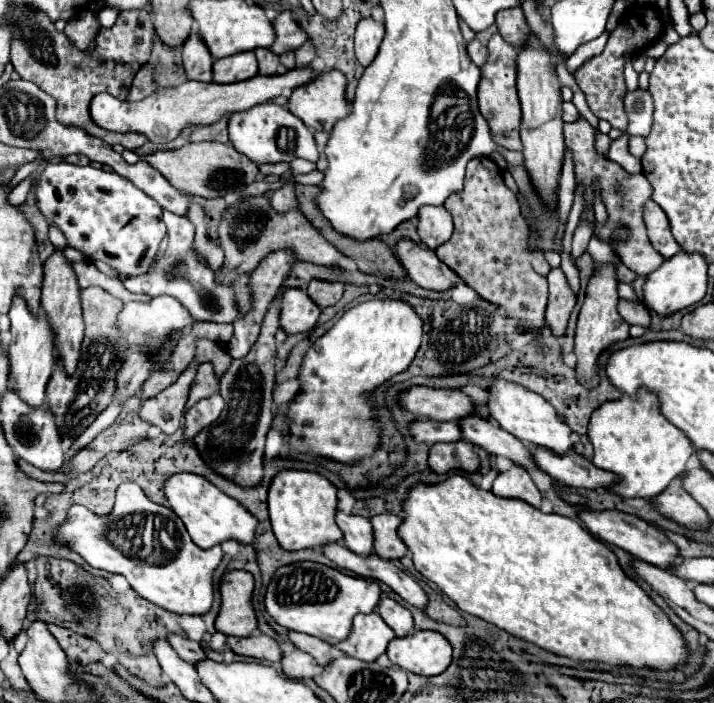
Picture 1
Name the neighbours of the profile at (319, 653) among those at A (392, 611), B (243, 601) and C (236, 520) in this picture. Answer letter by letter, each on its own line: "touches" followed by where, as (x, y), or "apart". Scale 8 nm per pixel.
A: apart
B: apart
C: apart

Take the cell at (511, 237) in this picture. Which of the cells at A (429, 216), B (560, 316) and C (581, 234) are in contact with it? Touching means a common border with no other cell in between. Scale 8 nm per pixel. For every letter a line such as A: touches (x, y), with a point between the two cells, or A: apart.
A: touches (453, 225)
B: touches (547, 300)
C: apart

